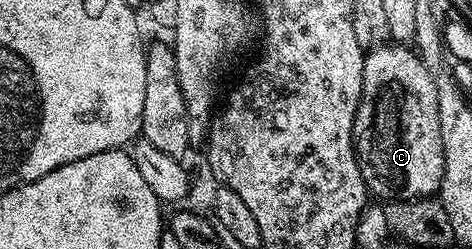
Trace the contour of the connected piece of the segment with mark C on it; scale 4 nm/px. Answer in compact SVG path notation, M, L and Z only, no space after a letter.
M386 44L366 53L361 103L353 125L353 148L357 152L357 167L370 195L378 194L385 198L381 200L402 202L412 198L432 198L440 191L445 157L439 128L437 89L416 49L405 44Z

